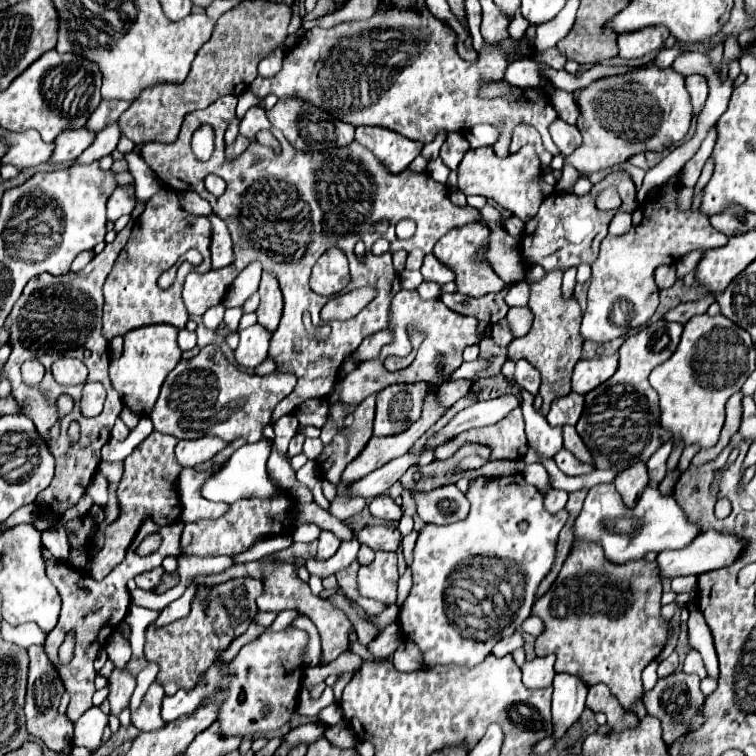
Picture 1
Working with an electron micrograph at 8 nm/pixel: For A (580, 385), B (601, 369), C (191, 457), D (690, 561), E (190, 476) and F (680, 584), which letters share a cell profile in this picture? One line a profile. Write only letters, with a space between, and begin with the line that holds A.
A B
C
D
E
F

